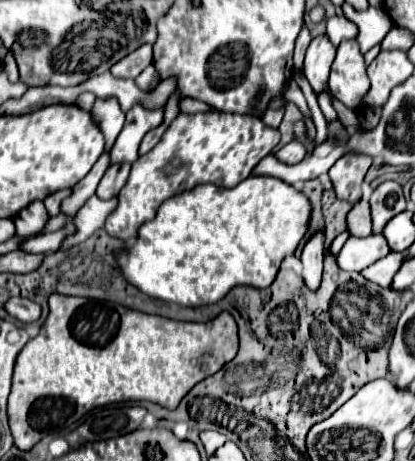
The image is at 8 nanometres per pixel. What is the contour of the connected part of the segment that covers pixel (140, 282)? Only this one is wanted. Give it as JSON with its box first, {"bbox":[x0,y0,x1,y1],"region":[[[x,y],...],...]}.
{"bbox":[117,176,311,306],"region":[[[249,176],[235,188],[219,188],[215,184],[197,186],[165,200],[155,220],[139,228],[137,240],[129,250],[117,252],[117,264],[127,280],[143,294],[173,302],[179,306],[205,306],[221,300],[231,288],[247,284],[267,288],[277,276],[283,258],[295,252],[297,244],[307,232],[311,204],[303,192],[271,176]]]}

